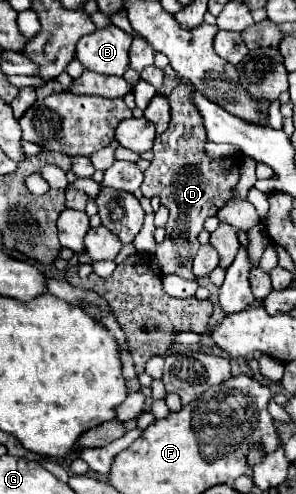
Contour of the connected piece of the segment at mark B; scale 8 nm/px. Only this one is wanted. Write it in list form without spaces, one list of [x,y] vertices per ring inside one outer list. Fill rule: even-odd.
[[[109,24],[77,42],[77,60],[91,72],[123,76],[129,66],[131,40],[131,34]]]

